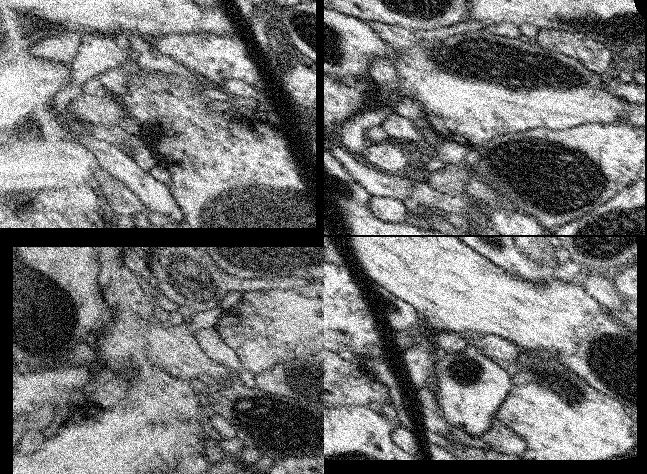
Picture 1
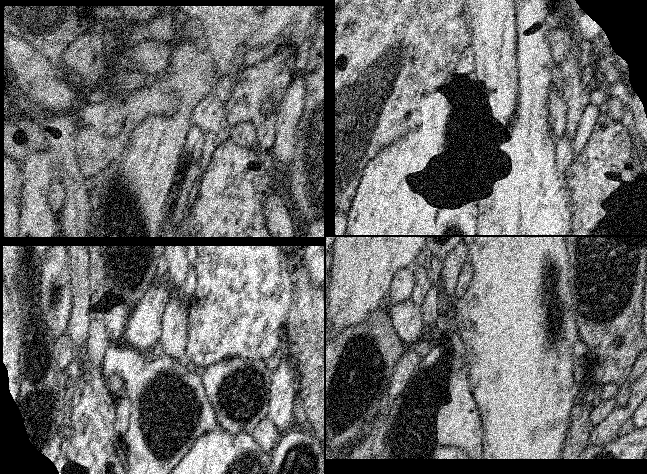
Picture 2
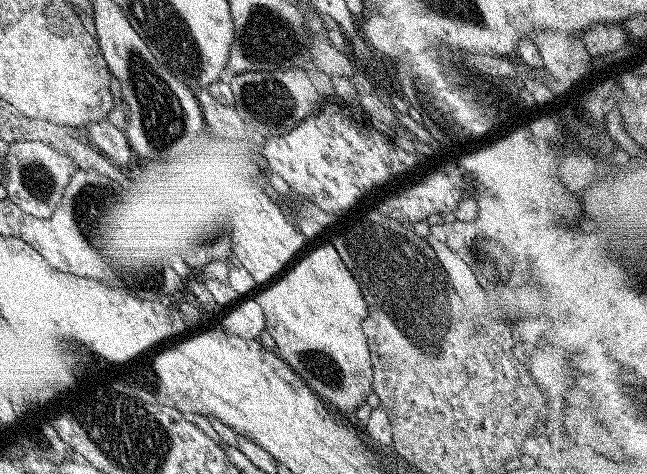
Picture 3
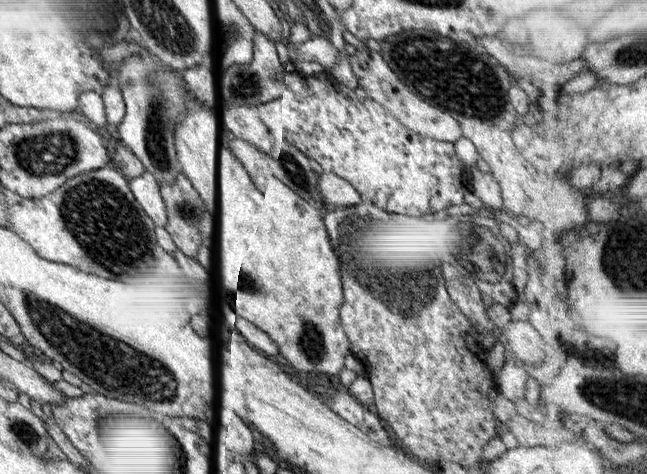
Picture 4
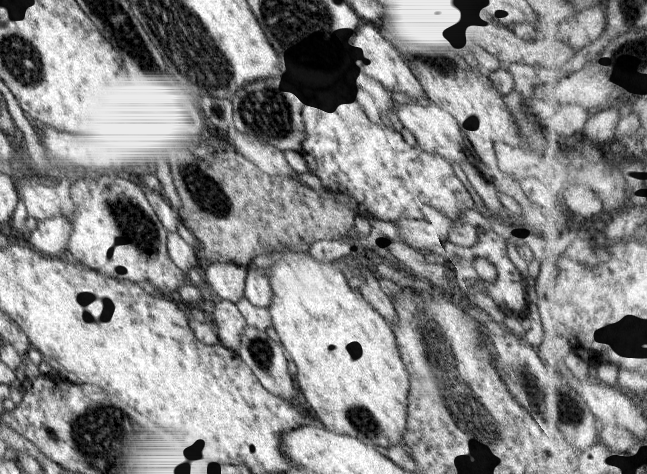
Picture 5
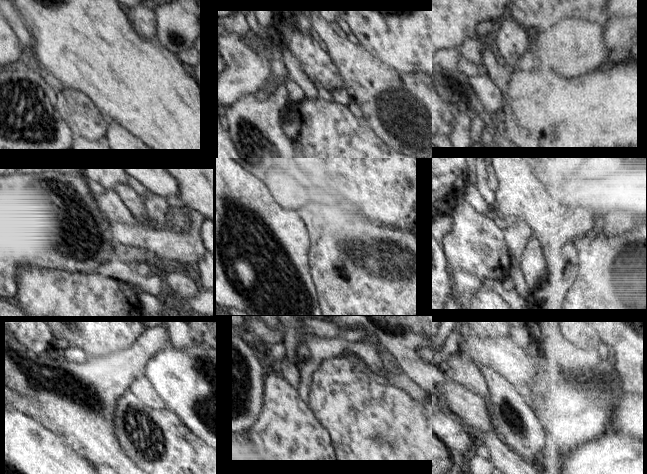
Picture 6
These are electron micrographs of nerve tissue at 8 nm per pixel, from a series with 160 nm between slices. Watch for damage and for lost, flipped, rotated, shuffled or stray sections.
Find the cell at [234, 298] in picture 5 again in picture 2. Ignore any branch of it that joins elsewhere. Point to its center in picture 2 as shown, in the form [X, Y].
[407, 320]

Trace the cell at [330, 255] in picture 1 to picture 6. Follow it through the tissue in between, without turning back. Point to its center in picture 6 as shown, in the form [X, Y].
[285, 189]

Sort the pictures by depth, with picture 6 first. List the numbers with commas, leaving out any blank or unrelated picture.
6, 1, 4, 3, 2, 5

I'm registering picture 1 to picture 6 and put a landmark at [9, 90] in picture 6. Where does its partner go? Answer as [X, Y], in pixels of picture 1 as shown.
[631, 249]

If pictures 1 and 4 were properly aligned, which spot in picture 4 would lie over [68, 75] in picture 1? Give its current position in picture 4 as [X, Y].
[515, 456]

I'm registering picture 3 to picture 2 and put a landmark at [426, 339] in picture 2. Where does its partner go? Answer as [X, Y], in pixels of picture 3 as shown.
[195, 286]

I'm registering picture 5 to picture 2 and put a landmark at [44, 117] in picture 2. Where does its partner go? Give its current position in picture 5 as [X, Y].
[590, 68]

